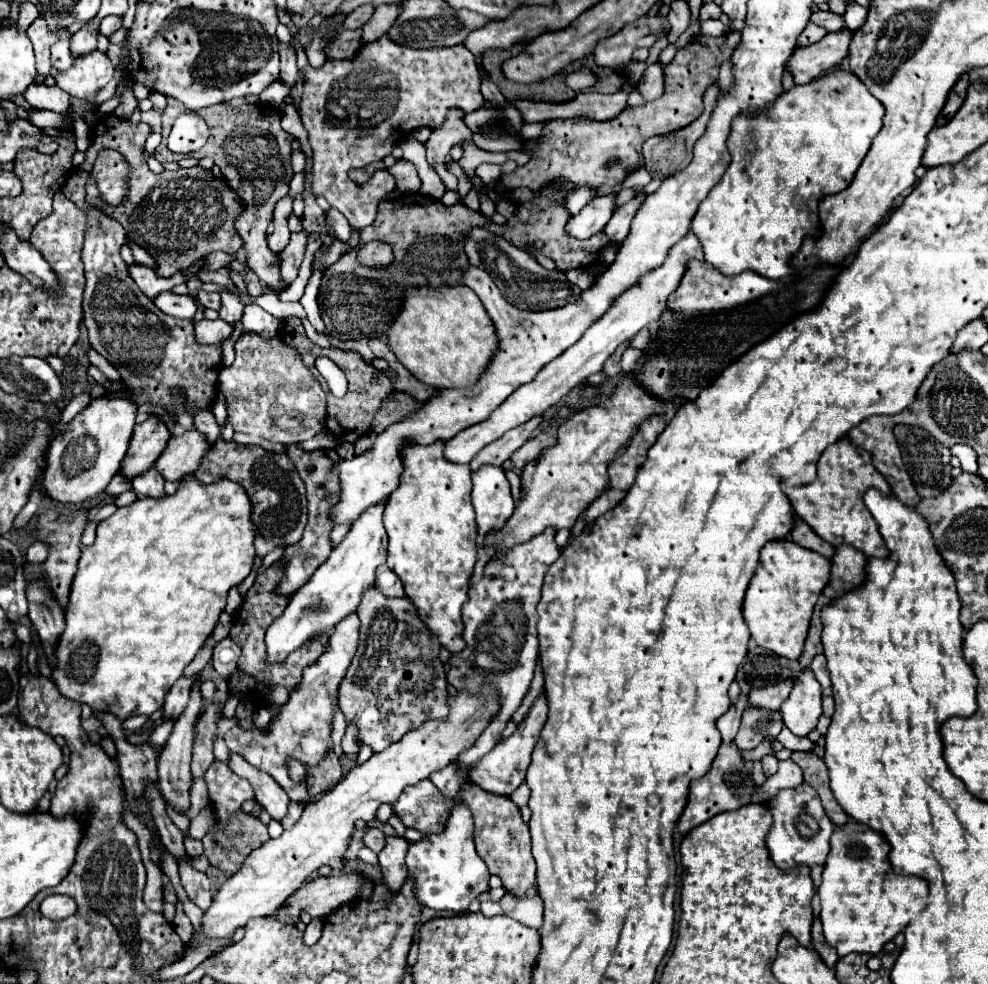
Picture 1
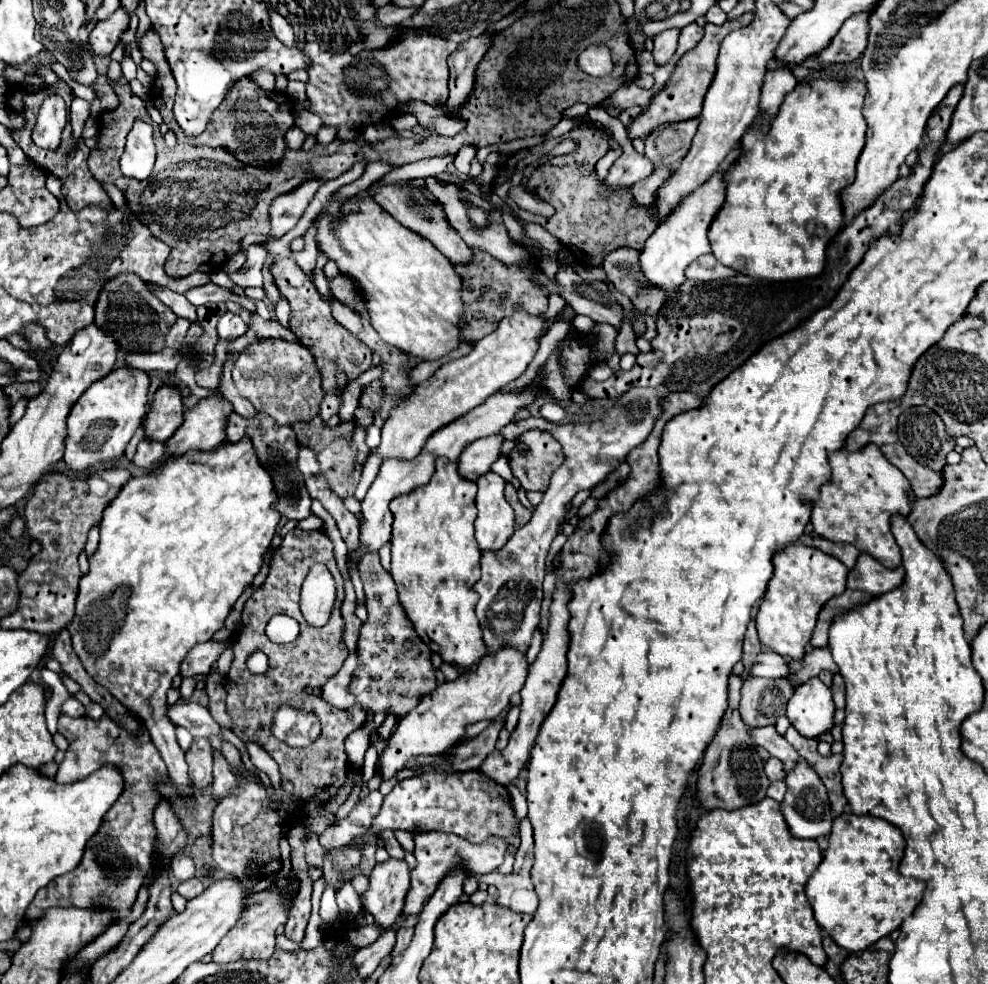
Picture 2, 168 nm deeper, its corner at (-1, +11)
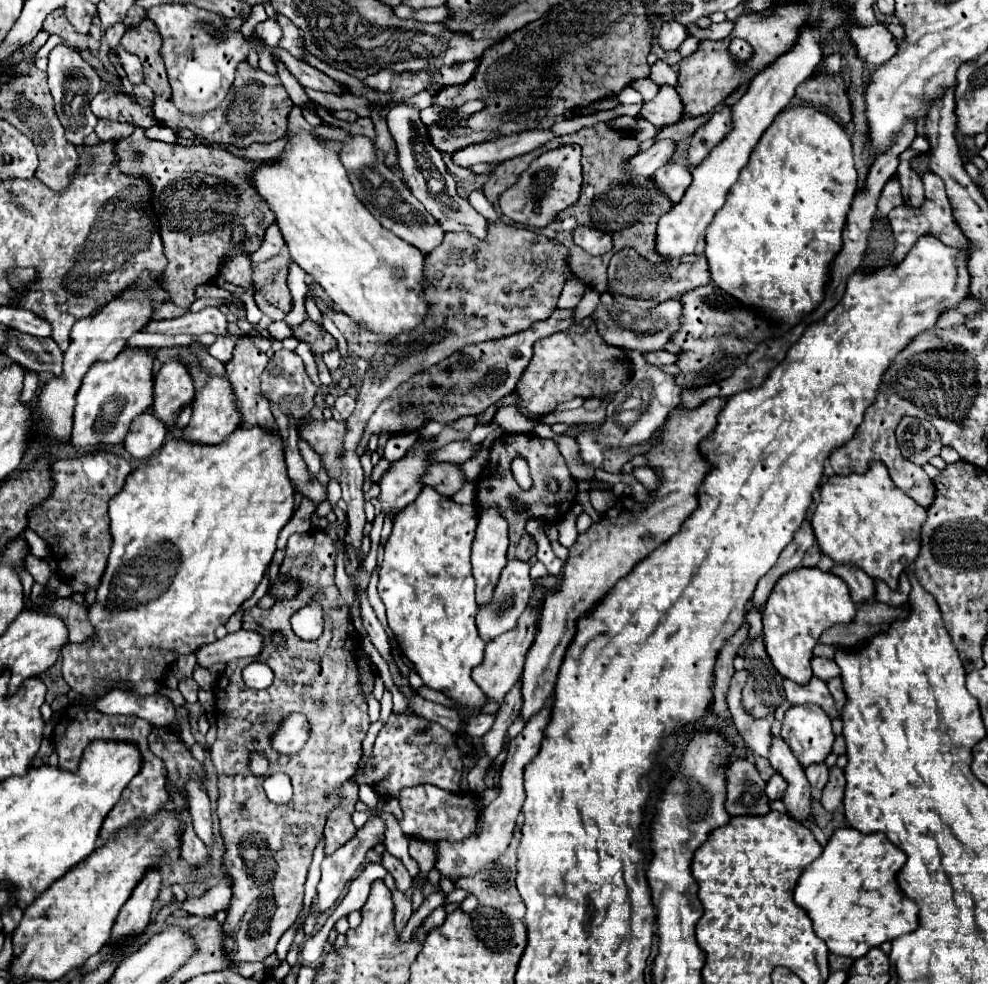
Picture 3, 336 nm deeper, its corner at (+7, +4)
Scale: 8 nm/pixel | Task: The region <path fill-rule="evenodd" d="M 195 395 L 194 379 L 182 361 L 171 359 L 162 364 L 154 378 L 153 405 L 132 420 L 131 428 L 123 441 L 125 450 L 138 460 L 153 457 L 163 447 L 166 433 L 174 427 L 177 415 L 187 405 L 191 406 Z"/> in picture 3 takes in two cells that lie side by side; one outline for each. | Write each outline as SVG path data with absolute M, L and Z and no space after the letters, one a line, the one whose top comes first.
M178 359L166 361L154 378L153 405L154 416L164 421L168 430L172 430L177 415L191 406L196 389L194 379L188 367Z
M149 409L132 420L123 445L132 457L147 460L163 447L168 431L164 421Z

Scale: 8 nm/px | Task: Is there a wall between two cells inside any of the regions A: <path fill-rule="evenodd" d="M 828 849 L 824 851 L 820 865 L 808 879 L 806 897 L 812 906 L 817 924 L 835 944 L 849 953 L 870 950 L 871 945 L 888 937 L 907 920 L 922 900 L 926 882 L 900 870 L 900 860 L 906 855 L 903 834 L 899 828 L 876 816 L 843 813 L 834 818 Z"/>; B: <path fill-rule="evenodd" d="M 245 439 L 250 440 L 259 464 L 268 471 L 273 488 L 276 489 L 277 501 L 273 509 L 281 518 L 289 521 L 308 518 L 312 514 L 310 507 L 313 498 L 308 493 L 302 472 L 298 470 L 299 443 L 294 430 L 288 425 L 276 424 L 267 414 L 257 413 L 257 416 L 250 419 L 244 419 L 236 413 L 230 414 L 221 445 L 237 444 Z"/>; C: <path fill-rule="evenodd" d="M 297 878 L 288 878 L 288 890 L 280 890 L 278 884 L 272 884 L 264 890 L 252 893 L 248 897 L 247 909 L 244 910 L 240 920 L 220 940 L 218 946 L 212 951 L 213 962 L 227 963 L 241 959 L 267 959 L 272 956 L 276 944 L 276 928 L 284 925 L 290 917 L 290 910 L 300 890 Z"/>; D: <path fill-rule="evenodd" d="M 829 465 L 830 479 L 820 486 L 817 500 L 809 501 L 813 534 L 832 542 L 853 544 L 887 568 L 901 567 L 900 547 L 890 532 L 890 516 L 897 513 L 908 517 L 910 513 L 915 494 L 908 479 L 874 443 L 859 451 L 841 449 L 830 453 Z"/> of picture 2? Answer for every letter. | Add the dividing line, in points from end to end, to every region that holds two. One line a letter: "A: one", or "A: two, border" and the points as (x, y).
A: one
B: one
C: one
D: one

